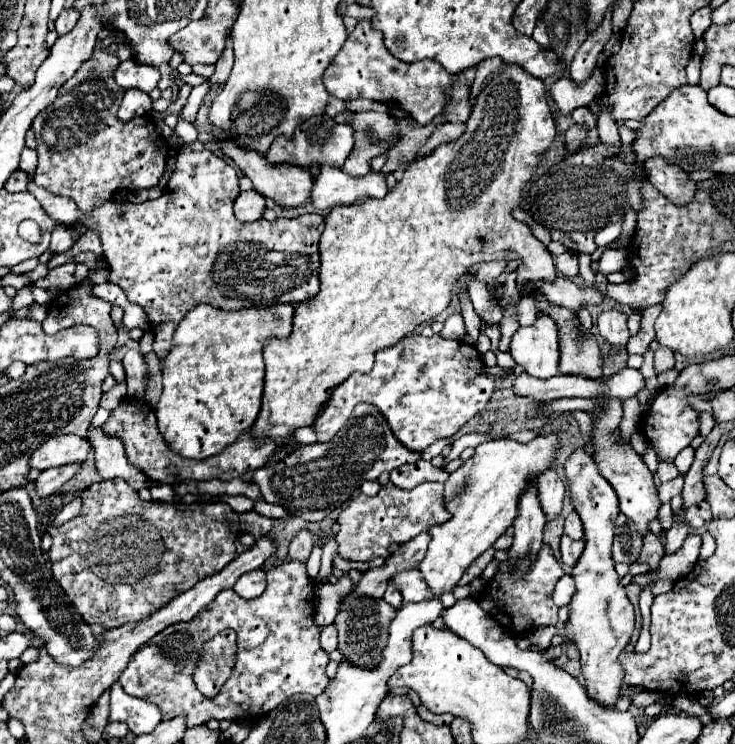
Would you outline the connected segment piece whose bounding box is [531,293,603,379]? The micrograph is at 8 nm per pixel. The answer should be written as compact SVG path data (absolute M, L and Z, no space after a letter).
M531 293L531 297L537 301L539 315L549 315L559 329L561 345L559 371L563 375L579 375L591 379L603 377L601 371L603 359L595 335L581 331L579 319L573 311L549 305L549 301L545 297L539 297L539 293Z

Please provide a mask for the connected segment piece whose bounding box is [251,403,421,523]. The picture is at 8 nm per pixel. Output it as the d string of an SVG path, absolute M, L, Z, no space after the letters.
M359 403L347 425L329 441L299 445L285 459L275 465L265 465L251 475L251 481L259 485L267 503L285 507L291 515L297 515L309 523L323 521L333 509L347 503L363 481L375 481L383 471L393 471L405 463L415 463L421 453L413 453L395 441L383 413L371 403Z

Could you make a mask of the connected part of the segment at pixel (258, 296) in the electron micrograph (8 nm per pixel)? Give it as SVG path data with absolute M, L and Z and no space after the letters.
M189 147L177 153L177 169L171 175L171 181L163 195L155 201L145 201L139 205L123 203L119 205L115 199L97 205L91 213L79 213L79 207L69 197L55 197L47 193L47 189L33 183L37 153L33 149L21 152L19 169L29 175L27 191L35 195L41 203L43 211L57 223L69 225L81 221L85 227L93 227L103 237L103 257L107 261L109 277L107 283L119 285L129 303L137 303L145 309L147 319L155 333L153 351L159 359L165 359L169 353L171 337L181 319L199 303L209 303L223 311L237 311L245 307L269 307L275 303L299 305L309 301L319 291L319 239L323 233L323 217L319 213L301 215L297 219L275 219L275 221L255 221L241 223L235 219L233 201L240 193L237 171L217 157L215 153L191 151Z

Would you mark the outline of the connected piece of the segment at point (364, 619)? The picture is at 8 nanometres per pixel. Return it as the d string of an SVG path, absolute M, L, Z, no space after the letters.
M351 591L339 605L335 627L339 633L339 651L343 653L345 661L351 661L351 665L375 665L379 657L383 657L383 645L387 645L387 625L393 621L397 613L397 607L387 605L385 599L373 599L373 597L359 597L355 591Z

